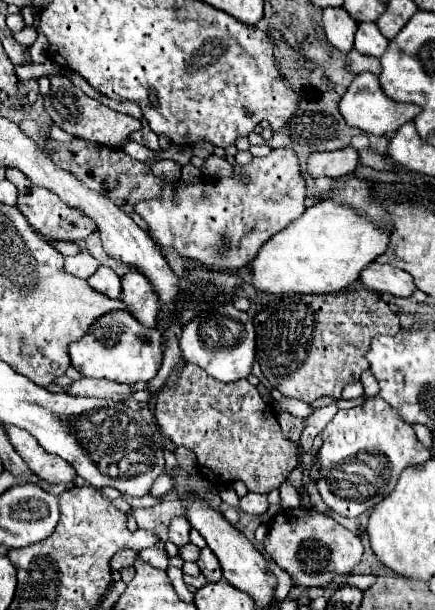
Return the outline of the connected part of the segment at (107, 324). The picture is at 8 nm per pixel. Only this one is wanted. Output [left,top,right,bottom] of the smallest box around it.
[69,312,163,382]

